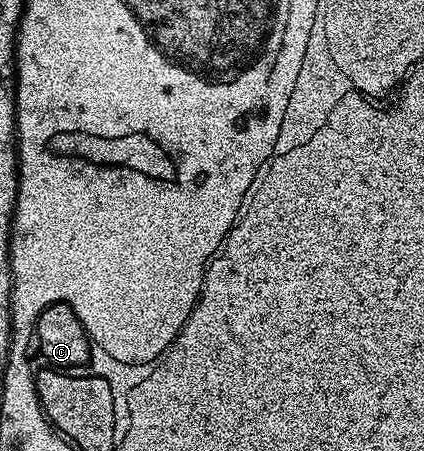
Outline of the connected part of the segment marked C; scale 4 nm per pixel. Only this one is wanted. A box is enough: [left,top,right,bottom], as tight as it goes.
[23,298,119,413]

